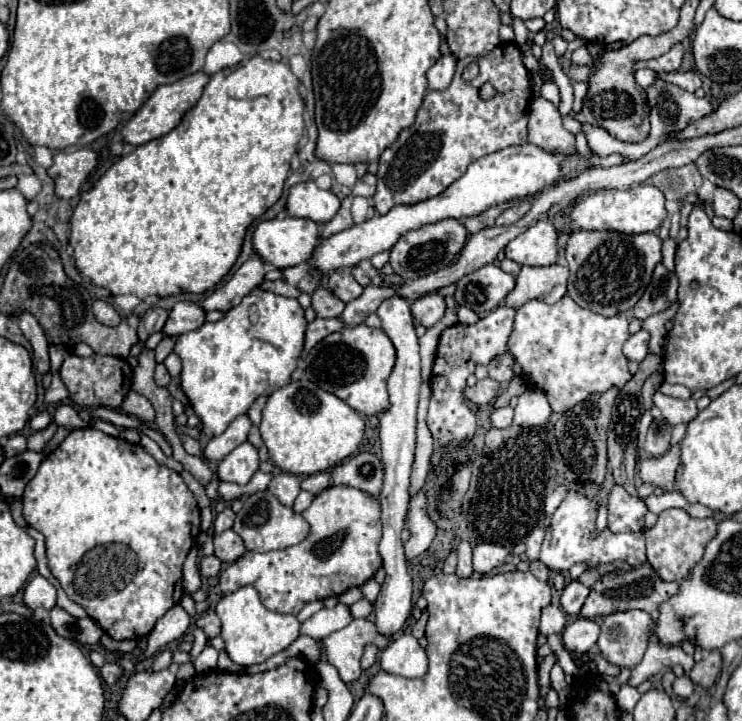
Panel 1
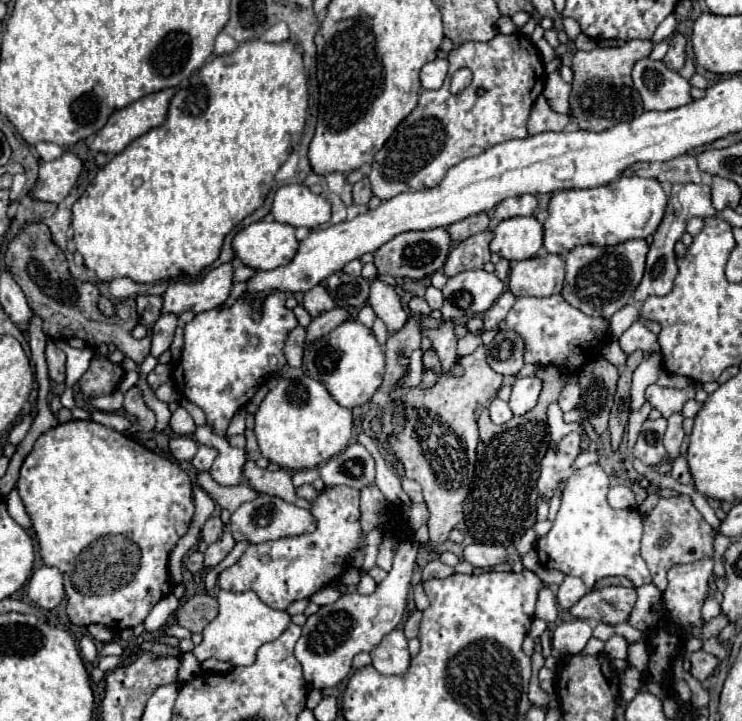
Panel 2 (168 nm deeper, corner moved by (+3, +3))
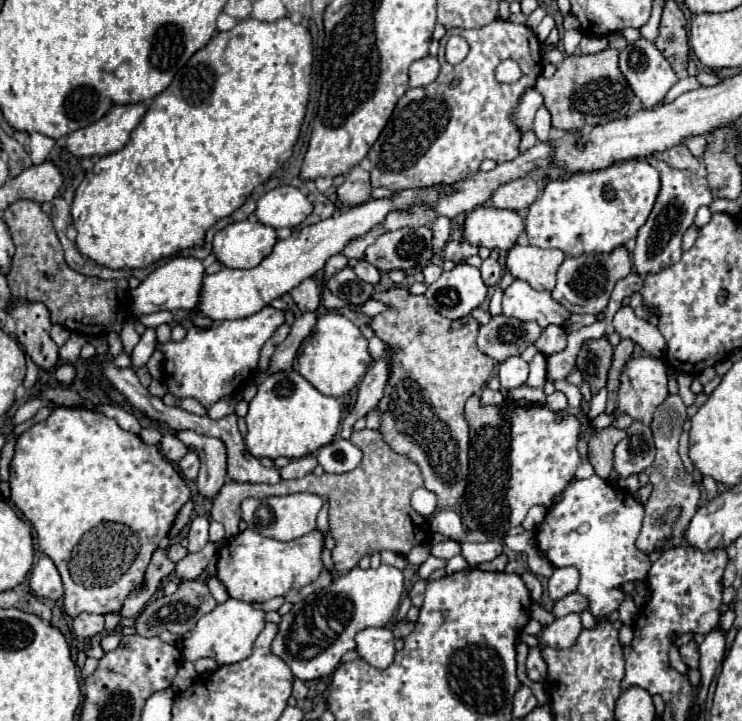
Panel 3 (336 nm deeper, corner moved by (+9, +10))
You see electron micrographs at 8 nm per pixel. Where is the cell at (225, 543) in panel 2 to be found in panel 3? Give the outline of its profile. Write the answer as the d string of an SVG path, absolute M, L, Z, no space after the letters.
M208 542L196 554L188 554L180 562L176 562L176 568L174 568L176 578L180 578L180 580L196 580L200 576L200 572L208 566L208 562L210 562L210 558L214 554L216 554L216 544L214 542Z

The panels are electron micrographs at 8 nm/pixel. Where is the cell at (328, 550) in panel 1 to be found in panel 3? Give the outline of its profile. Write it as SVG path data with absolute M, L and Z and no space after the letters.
M246 528L218 548L216 576L232 598L242 602L266 602L274 596L284 596L294 588L304 588L314 582L322 568L322 546L324 538L320 530L314 530L292 542L280 542Z

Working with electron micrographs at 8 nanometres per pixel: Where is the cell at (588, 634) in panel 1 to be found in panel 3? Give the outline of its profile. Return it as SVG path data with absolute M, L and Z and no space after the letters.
M568 614L568 616L556 618L550 626L546 626L546 628L542 630L540 642L546 644L546 646L564 650L564 648L574 646L574 642L578 640L580 632L582 632L580 616L578 616L578 614Z

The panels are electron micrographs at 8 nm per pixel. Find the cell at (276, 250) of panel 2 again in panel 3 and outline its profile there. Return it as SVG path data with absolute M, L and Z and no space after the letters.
M248 218L218 230L212 240L212 254L226 268L254 268L272 252L274 244L276 244L276 230L260 224L256 218Z

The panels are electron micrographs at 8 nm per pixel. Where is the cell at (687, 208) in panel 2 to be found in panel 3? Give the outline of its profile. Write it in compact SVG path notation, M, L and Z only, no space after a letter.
M650 158L650 164L660 170L660 192L656 198L656 204L646 220L646 224L638 230L636 236L636 250L634 250L634 270L642 276L652 274L652 272L660 272L668 266L672 266L674 262L680 260L682 256L682 234L686 232L688 226L692 226L696 210L700 206L710 206L712 204L712 192L708 186L706 178L700 178L692 172L686 170L678 170L668 166L666 162L658 160L658 158Z

